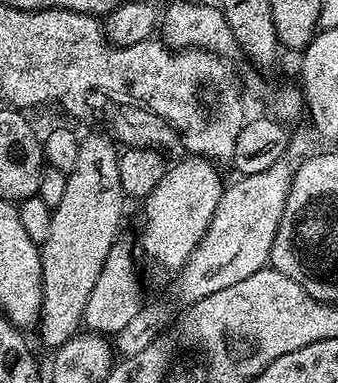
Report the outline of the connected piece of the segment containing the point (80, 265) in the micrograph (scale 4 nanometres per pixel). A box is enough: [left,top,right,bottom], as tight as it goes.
[36,133,124,348]

